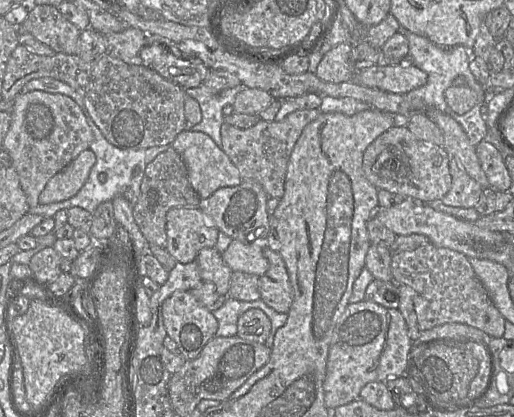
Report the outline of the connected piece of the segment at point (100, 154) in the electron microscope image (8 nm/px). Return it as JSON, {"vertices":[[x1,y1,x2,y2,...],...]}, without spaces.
{"vertices":[[86,109,81,110,94,135,89,148,95,154,96,162,90,170,88,179,75,196,51,204,38,204,35,207,30,207,29,213,38,214,47,218,54,217,56,212,61,209,68,210,71,207,81,207,93,213,102,202,112,201,118,195,123,195,133,208,140,195,140,186,146,166,154,160,158,154,171,147,171,145,162,145,141,149,118,148,106,140]]}

